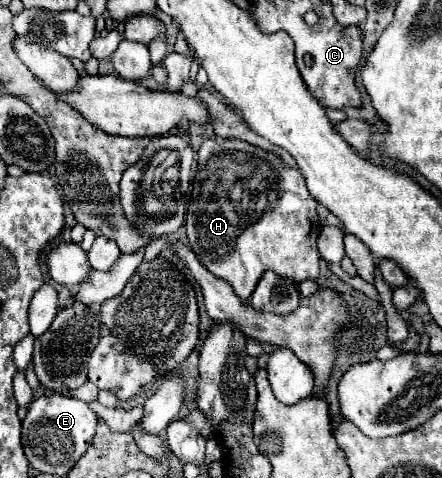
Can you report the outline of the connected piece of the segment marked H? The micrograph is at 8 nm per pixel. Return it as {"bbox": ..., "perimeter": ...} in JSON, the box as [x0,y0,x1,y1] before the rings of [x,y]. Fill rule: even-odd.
{"bbox":[185,136,323,300],"perimeter":[[[223,136],[205,138],[199,148],[197,162],[197,178],[193,182],[185,228],[191,250],[209,272],[227,280],[241,300],[249,300],[265,270],[275,270],[277,274],[295,282],[309,278],[315,280],[319,276],[321,256],[317,250],[317,238],[323,226],[319,224],[317,202],[307,192],[303,176],[297,168],[287,166],[281,156],[273,152]]]}

